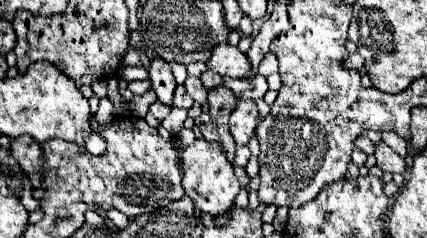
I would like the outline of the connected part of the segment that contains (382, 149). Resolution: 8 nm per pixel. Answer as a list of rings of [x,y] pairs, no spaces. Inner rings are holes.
[[[378,143],[374,155],[378,161],[376,165],[382,171],[388,171],[388,173],[404,173],[406,171],[406,161],[396,151],[392,151],[386,143]]]

